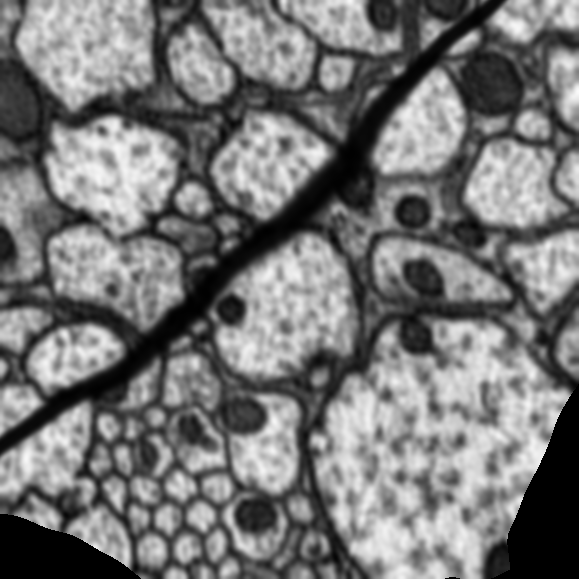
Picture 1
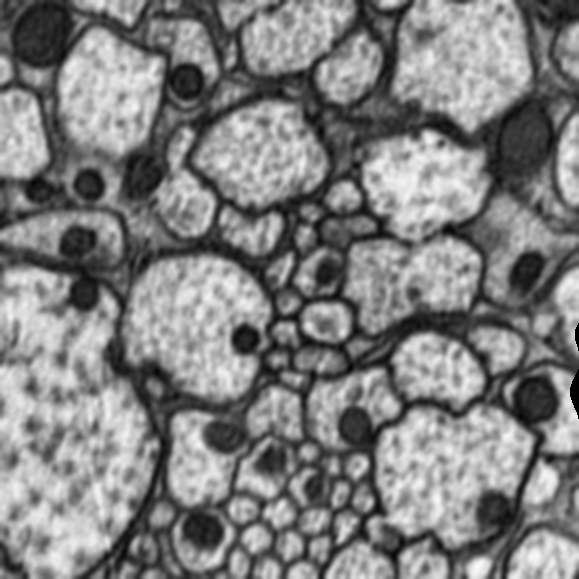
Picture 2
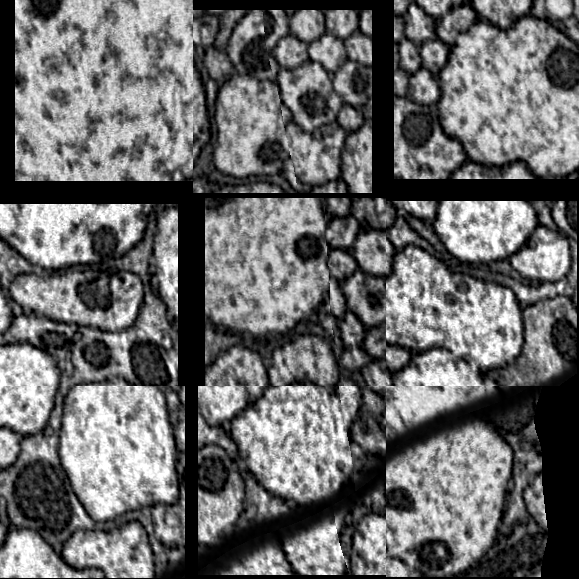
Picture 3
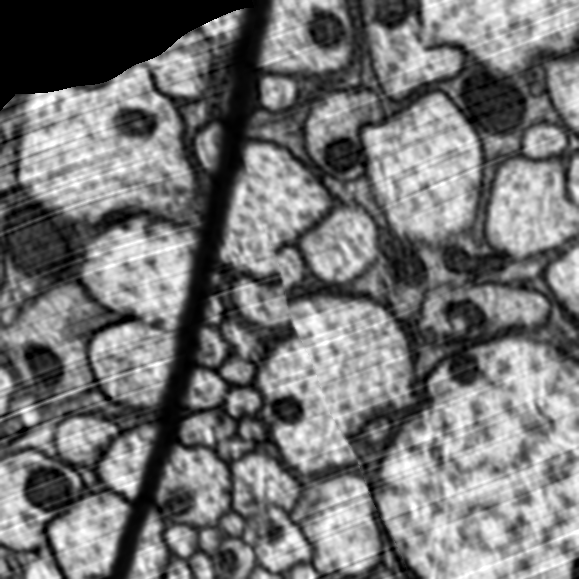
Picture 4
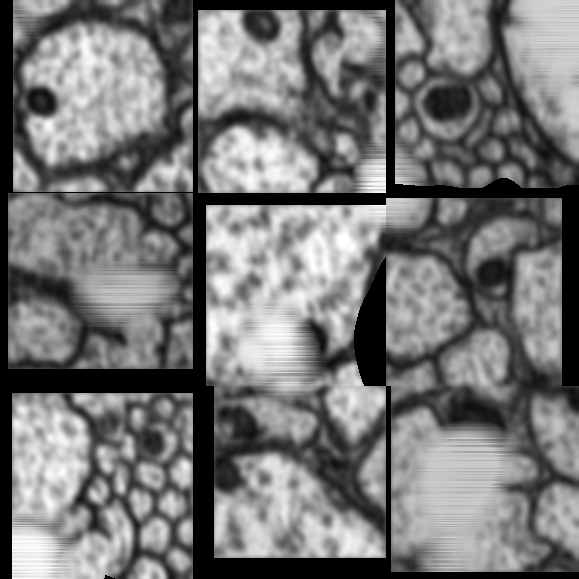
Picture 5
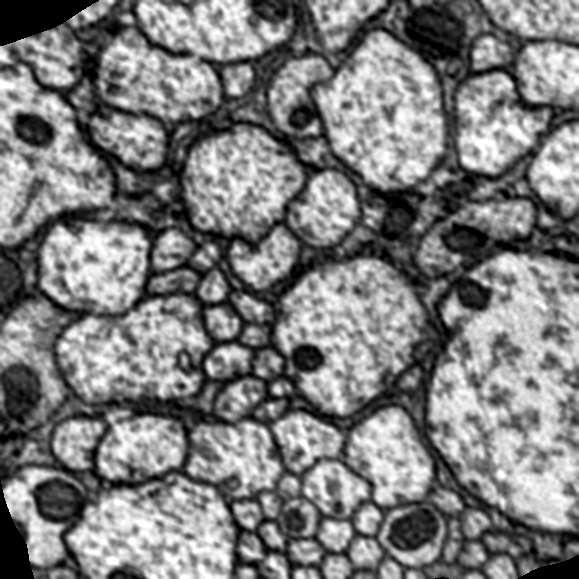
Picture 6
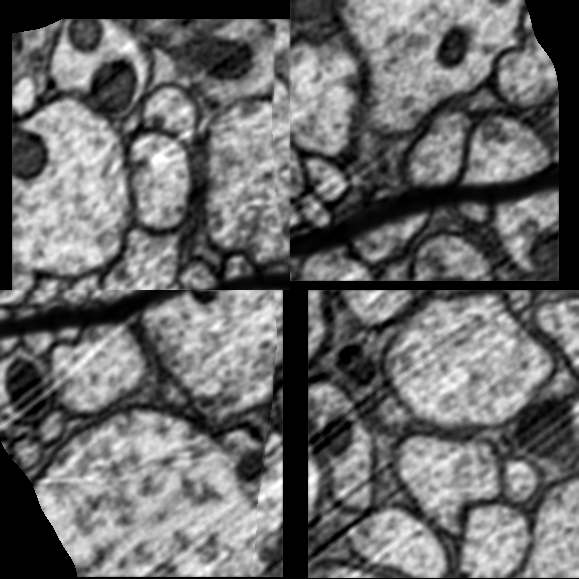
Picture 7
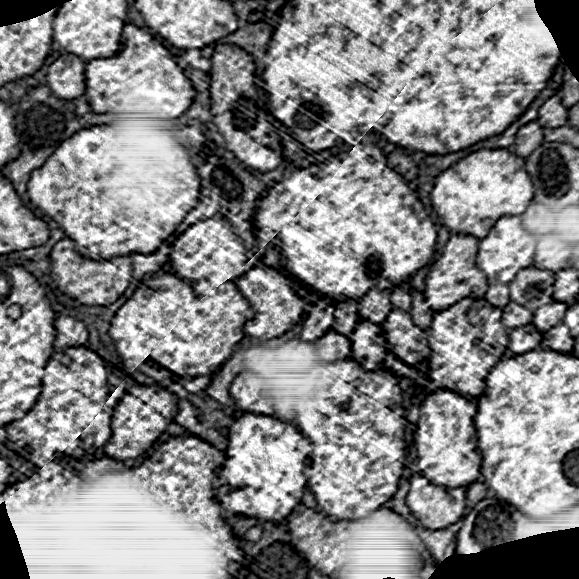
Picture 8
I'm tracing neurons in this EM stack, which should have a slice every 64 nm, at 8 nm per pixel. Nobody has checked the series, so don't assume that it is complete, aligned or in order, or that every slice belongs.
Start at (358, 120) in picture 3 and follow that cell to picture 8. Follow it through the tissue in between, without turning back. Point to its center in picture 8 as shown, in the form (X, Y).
(497, 294)

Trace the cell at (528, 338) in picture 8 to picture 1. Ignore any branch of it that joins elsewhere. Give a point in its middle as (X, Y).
(109, 426)

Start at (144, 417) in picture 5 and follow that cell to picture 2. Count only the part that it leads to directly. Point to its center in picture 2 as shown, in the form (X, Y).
(332, 465)

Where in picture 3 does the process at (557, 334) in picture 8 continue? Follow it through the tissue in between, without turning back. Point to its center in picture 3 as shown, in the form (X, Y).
(433, 54)

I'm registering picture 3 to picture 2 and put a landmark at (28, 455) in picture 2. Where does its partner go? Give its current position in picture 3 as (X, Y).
(96, 53)

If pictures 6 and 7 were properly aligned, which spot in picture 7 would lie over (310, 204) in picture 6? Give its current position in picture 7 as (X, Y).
(345, 266)

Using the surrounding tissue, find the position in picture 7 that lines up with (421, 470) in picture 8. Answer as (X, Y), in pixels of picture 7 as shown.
(184, 148)

